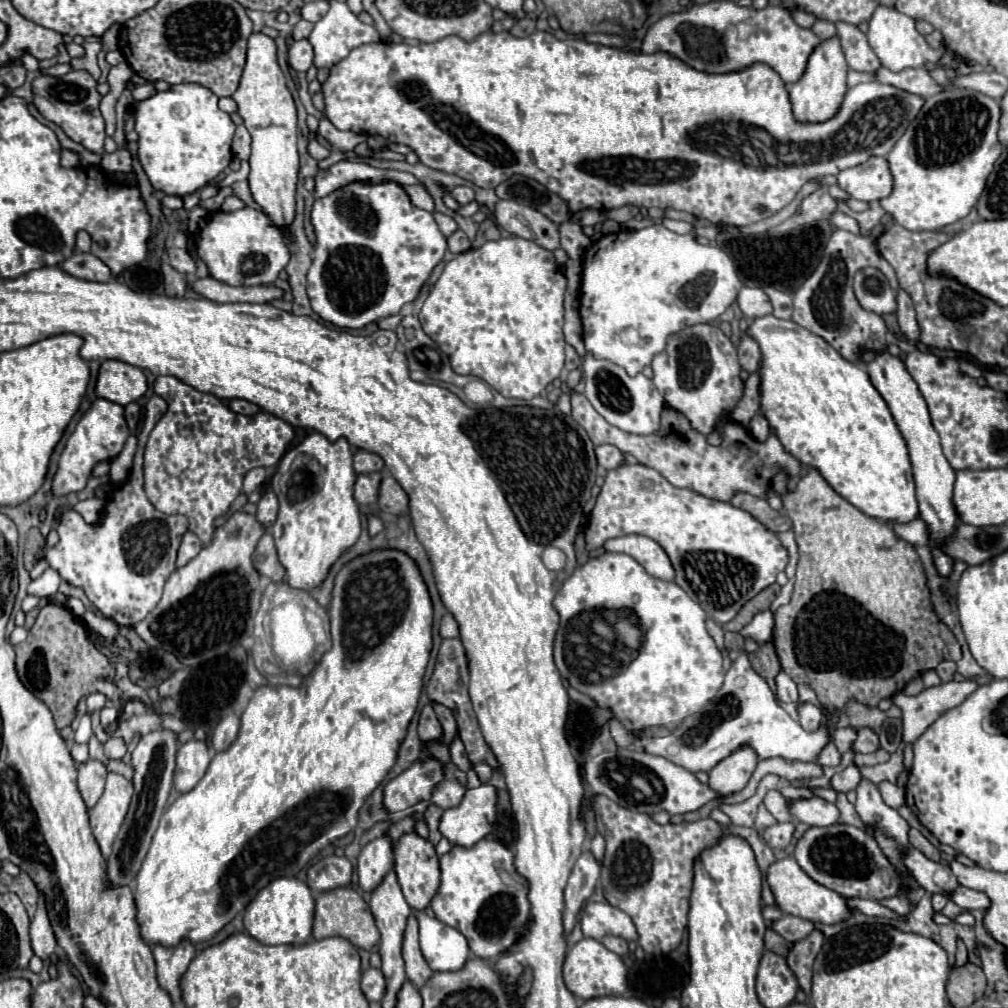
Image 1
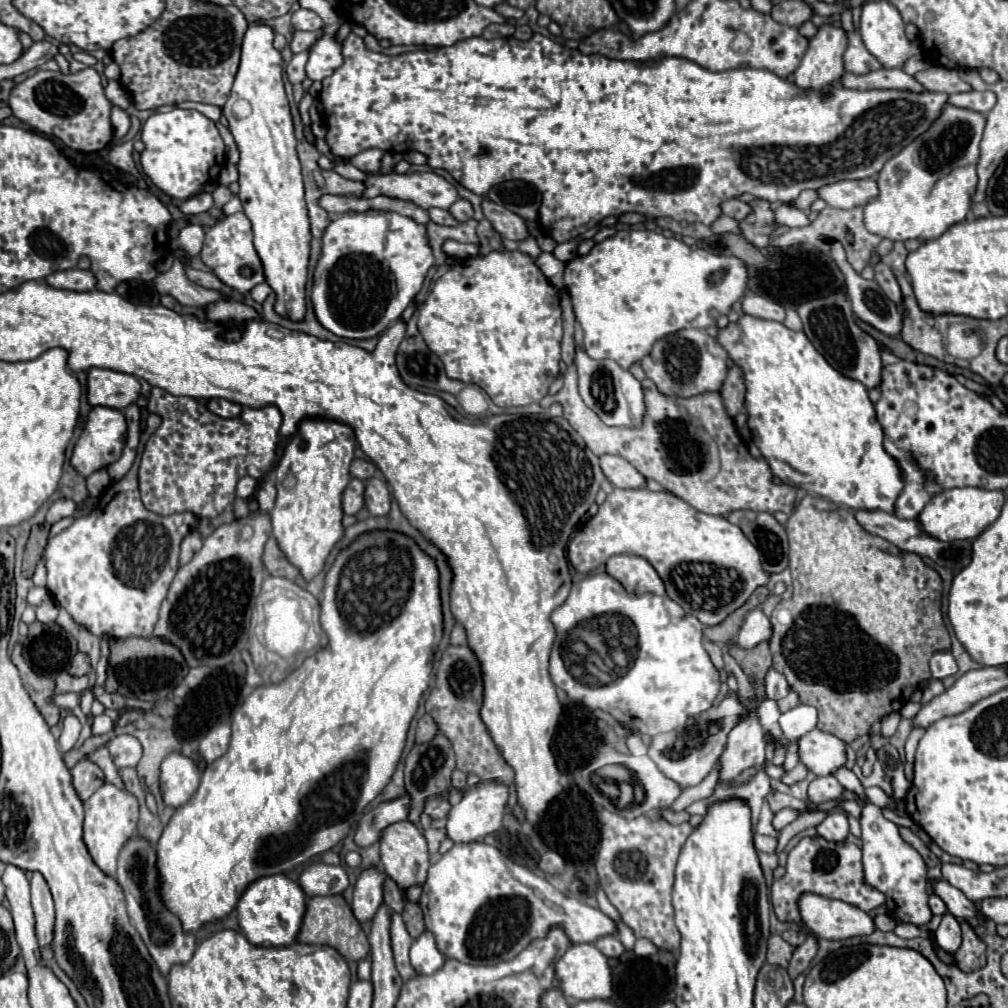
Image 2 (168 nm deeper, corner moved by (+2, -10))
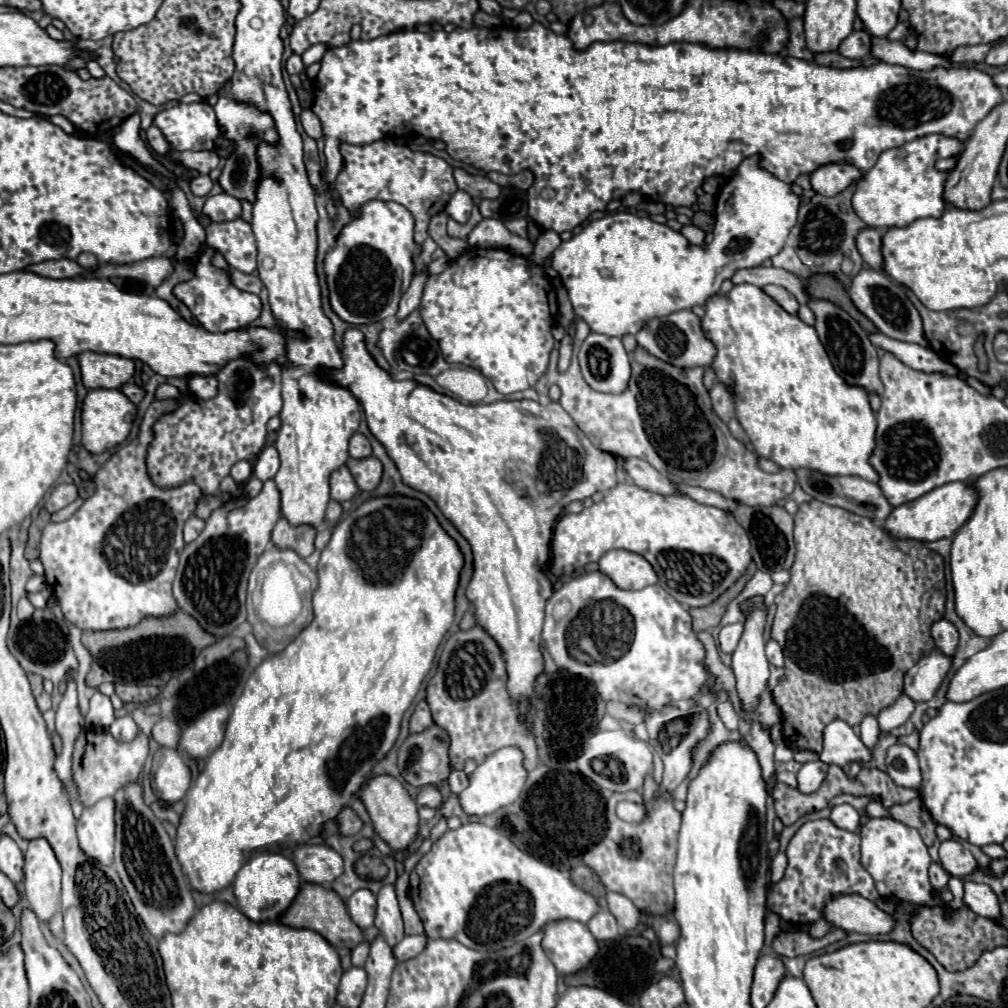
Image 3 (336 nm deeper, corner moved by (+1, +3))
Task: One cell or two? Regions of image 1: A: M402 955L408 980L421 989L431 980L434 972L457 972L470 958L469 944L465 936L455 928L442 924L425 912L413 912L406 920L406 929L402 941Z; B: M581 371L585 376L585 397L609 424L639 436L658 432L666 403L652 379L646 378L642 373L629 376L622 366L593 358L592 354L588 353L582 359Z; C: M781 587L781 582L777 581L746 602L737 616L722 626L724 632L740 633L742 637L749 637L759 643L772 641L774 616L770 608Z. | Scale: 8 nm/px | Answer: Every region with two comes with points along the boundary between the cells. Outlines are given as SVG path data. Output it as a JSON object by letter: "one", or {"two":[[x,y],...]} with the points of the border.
{"A":{"two":[[413,914],[417,920],[420,952],[426,963],[434,971]]},"B":"one","C":{"two":[[769,610],[760,611],[740,632]]}}

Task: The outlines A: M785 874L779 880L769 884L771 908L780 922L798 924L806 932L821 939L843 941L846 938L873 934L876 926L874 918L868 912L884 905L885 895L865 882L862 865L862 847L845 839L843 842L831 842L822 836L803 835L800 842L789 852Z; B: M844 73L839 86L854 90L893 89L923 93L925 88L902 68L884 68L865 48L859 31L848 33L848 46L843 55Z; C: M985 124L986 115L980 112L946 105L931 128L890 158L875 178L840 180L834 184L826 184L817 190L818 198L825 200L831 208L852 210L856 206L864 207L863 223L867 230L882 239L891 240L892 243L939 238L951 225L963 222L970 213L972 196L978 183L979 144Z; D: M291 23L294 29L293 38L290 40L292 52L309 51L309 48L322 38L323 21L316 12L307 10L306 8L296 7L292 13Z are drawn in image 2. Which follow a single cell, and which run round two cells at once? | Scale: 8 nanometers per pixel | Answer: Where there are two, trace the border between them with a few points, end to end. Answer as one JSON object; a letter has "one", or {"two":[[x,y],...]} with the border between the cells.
{"A":{"two":[[867,913],[846,901],[817,893],[805,893],[798,900],[798,911],[804,927]]},"B":{"two":[[882,67],[861,74],[844,71]]},"C":{"two":[[875,178],[878,194],[863,206]]},"D":{"two":[[321,29],[307,30],[294,31]]}}

